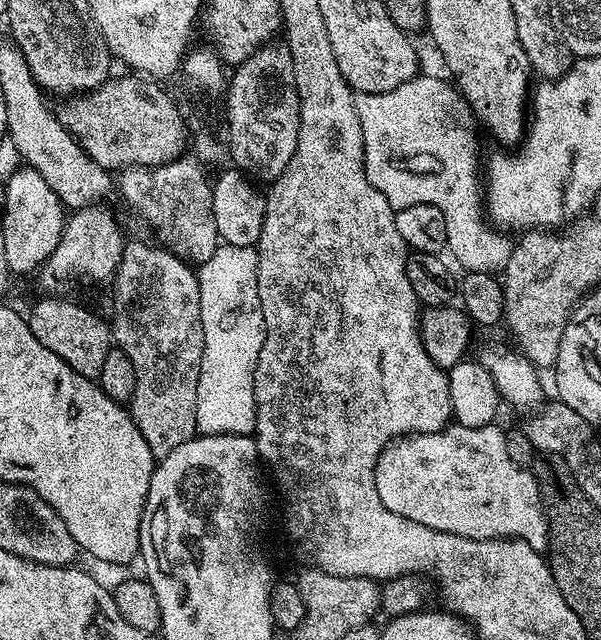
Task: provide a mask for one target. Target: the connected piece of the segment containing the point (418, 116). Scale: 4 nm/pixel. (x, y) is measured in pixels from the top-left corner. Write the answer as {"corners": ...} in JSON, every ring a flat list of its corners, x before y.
{"corners":[[423,72,410,78,405,84,397,84,397,88,389,92,359,94,356,97,355,111,359,117,363,137,365,176,369,184,373,184,373,188,377,188,377,192,381,192,385,200,389,200,394,211,409,208,411,202,433,204,441,208,441,216,445,216,449,254,463,265,464,271,495,274,506,266,513,242,512,239,507,239,510,237,506,233,492,228,485,217,479,146,475,143,474,132,459,123,465,103,458,89,446,77,443,78,434,78,433,75]]}

